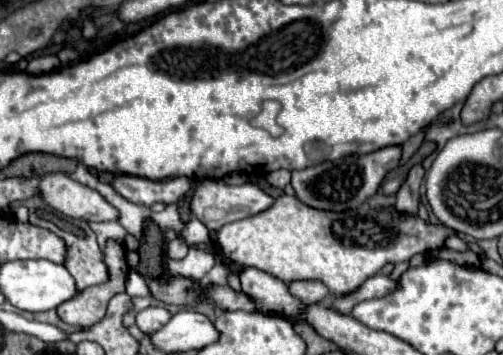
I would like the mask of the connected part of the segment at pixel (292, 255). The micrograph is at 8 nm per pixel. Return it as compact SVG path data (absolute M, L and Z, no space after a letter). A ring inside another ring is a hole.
M284 194L268 210L222 226L218 230L218 246L226 260L240 266L254 266L284 282L320 280L332 296L346 296L356 292L384 264L400 264L408 262L414 254L440 250L446 238L454 234L452 228L424 222L420 216L400 214L388 206L374 210L362 204L336 214L312 208L296 196ZM402 230L410 230L416 236L404 236Z

